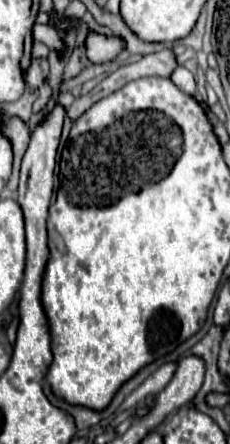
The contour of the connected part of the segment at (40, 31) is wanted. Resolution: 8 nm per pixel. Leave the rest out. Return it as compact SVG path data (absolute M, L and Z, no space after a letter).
M37 23L33 27L33 39L35 41L43 41L53 51L63 51L65 49L63 39L59 37L59 31L55 27L51 27L51 25L39 25Z

